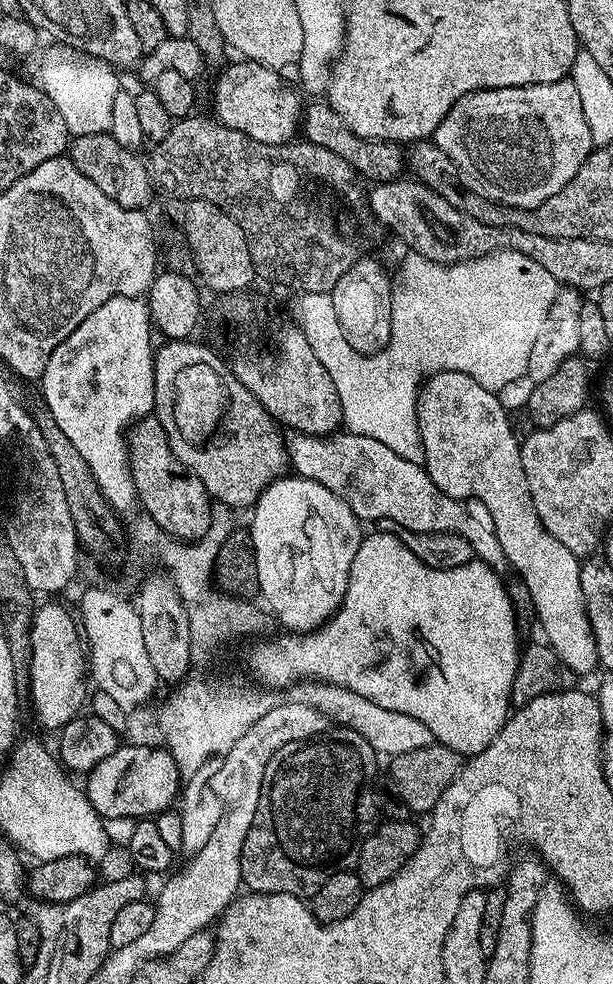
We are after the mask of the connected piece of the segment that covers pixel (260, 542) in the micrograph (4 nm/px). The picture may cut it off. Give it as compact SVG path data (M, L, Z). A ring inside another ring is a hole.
M286 474L281 480L275 480L256 499L250 515L262 600L268 603L269 610L284 627L281 629L292 634L316 631L339 610L344 601L350 578L350 562L358 556L358 546L366 535L365 529L360 529L363 528L362 521L356 517L354 510L350 510L350 506L346 506L346 502L342 502L342 498L338 498L338 494L330 494L326 486L295 474Z

